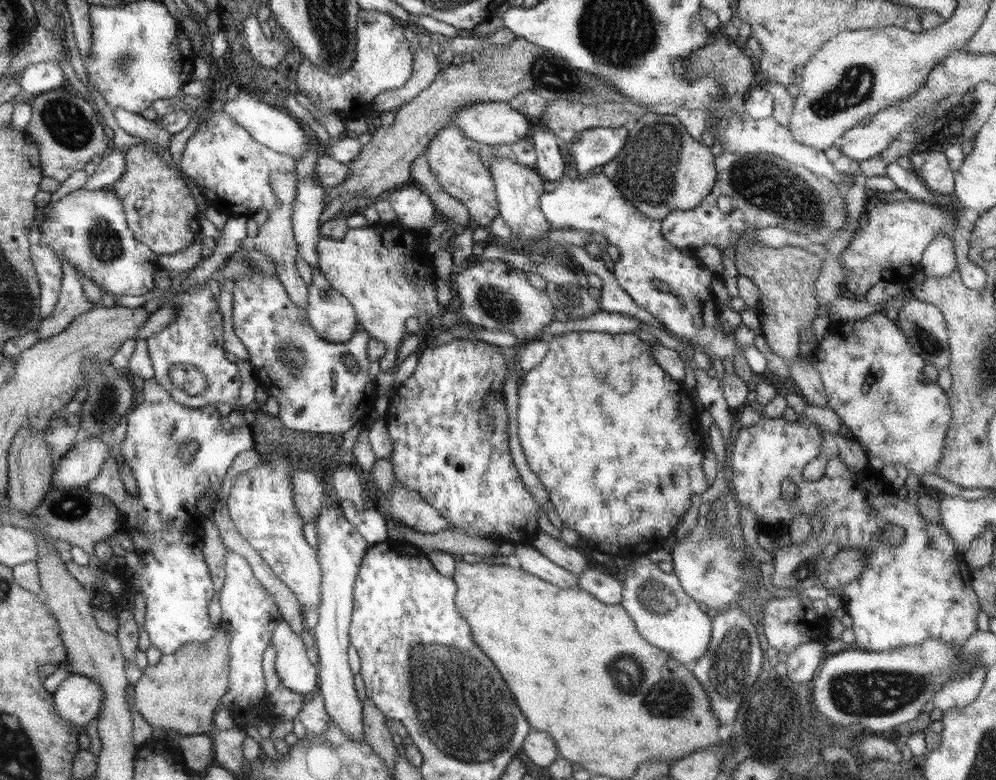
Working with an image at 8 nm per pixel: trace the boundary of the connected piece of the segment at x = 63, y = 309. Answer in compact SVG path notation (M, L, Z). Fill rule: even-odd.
M64 258L64 282L62 283L61 300L58 300L57 307L48 318L42 319L42 324L37 328L39 340L50 336L56 336L62 332L79 314L84 314L93 308L94 305L84 295L82 289L81 274L77 268Z

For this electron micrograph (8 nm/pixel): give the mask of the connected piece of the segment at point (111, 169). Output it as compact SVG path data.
M114 147L98 166L80 190L104 190L114 185L123 175L126 167L127 147Z

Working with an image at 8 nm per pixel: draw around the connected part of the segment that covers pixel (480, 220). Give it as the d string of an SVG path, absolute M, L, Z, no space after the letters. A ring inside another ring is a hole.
M449 123L446 128L437 132L425 150L430 171L436 176L436 181L442 184L444 191L450 197L464 204L470 213L470 218L484 228L490 226L493 218L499 216L495 184L481 157L481 152L485 152L488 148L491 146L467 137L458 125Z

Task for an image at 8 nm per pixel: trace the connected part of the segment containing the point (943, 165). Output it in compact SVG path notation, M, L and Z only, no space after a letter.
M942 152L930 153L920 172L928 190L941 195L954 193L954 171L950 169L948 158Z

